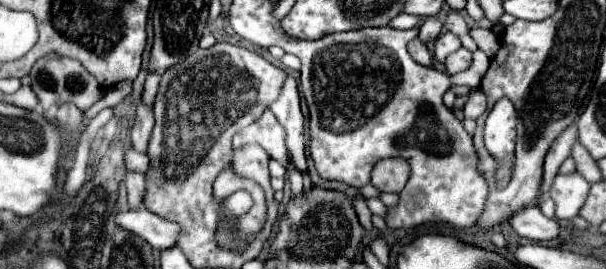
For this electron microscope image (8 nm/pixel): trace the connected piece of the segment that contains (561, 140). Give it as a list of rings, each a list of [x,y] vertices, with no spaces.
[[[570,125],[568,129],[564,129],[564,133],[560,133],[560,137],[556,137],[556,141],[550,145],[548,153],[546,153],[546,161],[544,161],[544,181],[542,181],[542,197],[548,195],[548,189],[552,185],[552,179],[558,173],[558,167],[562,165],[564,159],[570,157],[570,151],[574,147],[574,143],[578,141],[578,127]]]

